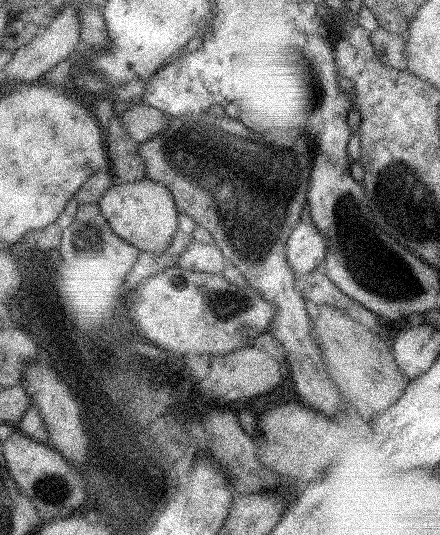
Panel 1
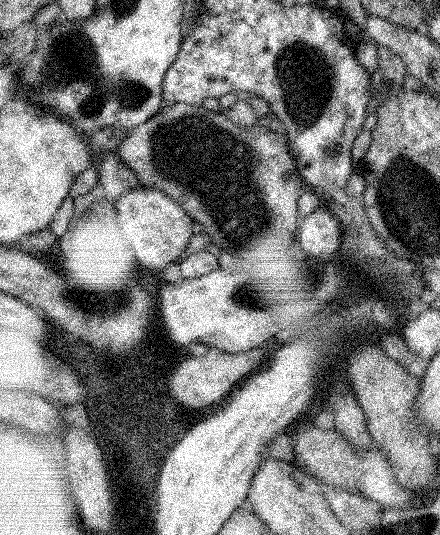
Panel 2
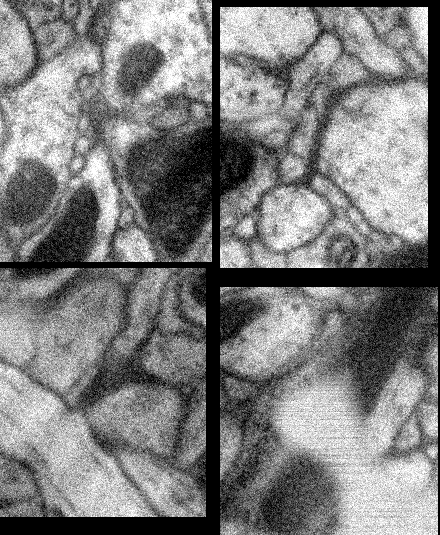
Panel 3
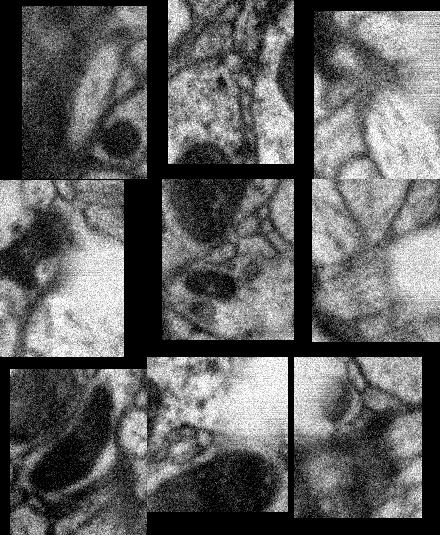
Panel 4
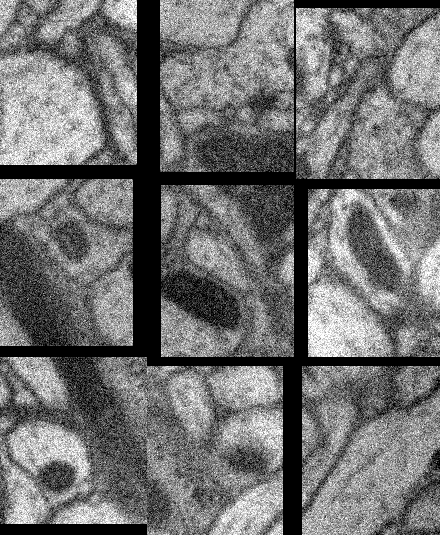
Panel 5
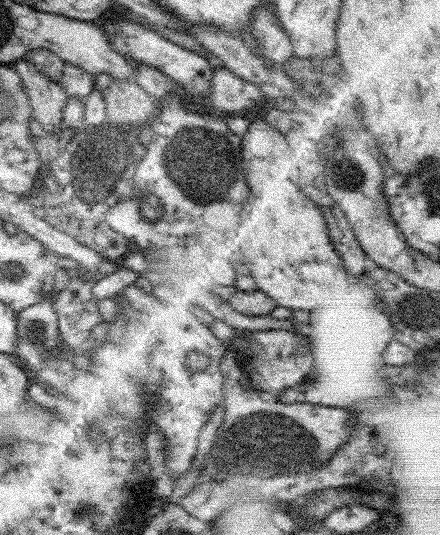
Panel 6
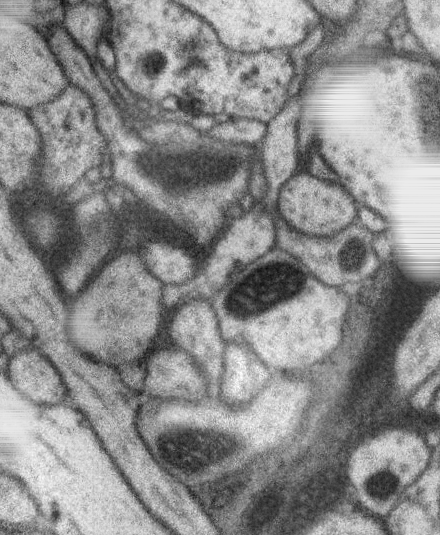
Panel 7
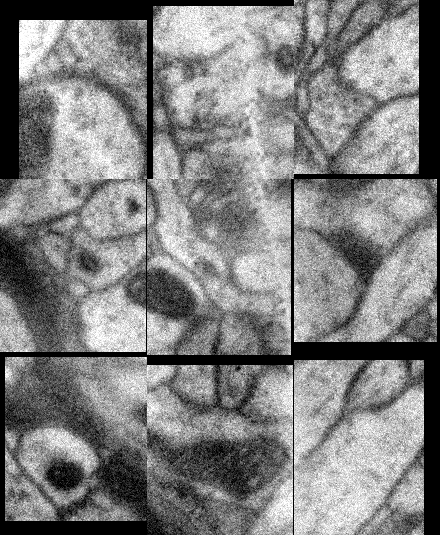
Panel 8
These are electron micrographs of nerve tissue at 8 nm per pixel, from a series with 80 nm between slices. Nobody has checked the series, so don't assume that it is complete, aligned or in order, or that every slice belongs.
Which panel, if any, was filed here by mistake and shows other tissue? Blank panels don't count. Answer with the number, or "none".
6

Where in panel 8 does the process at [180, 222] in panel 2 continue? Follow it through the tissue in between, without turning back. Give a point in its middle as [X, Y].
[117, 209]

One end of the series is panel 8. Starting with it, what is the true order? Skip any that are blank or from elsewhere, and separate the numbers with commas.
8, 7, 5, 3, 1, 4, 2

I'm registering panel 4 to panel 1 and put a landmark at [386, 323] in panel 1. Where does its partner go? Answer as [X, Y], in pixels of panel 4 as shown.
[62, 513]

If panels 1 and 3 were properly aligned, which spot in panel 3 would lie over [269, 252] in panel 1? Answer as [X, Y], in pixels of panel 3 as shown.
[161, 246]

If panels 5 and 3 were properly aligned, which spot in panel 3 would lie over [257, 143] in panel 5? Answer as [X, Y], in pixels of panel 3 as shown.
[186, 144]

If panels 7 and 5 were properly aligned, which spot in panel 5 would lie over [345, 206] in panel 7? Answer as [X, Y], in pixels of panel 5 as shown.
[80, 195]

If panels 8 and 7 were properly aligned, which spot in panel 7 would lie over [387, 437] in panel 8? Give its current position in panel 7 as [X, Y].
[35, 443]

